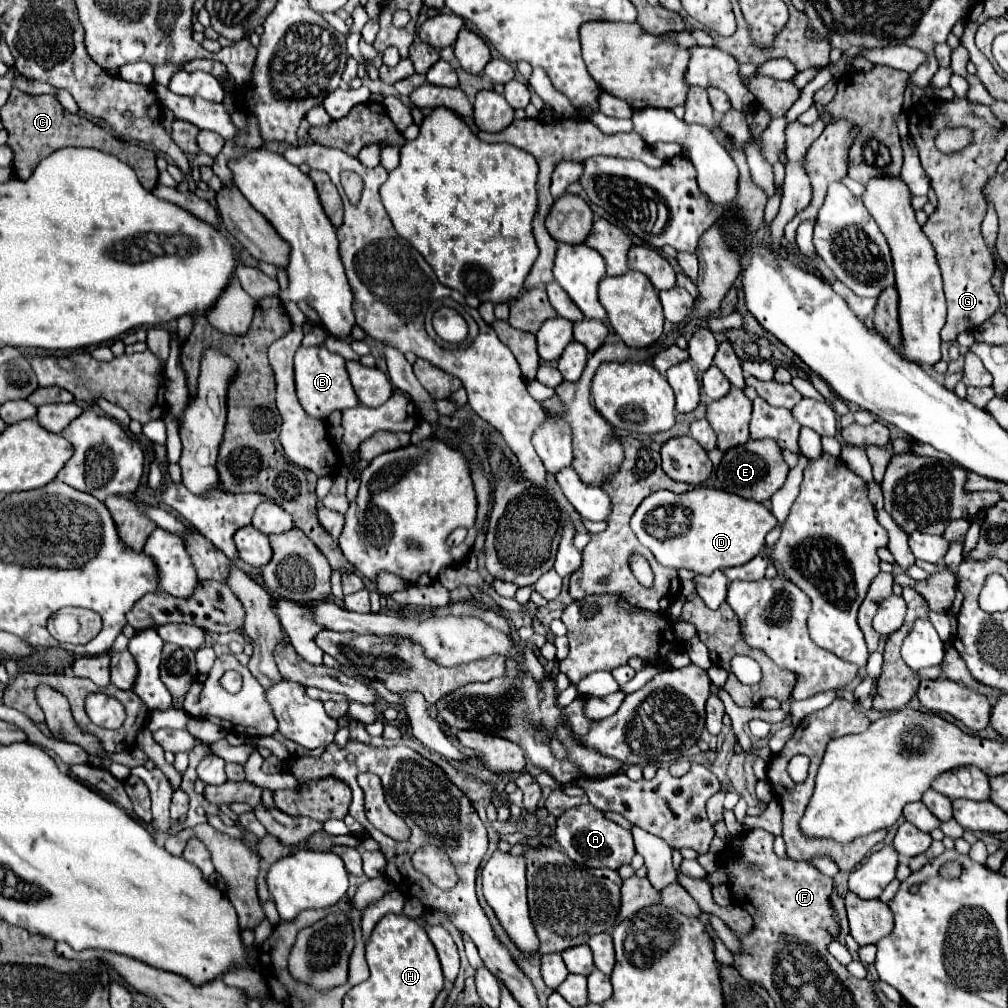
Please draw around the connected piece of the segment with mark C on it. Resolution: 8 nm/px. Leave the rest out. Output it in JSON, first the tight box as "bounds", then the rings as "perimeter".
{"bounds":[1,89,157,191],"perimeter":[[[11,89],[7,103],[1,109],[1,123],[9,133],[9,141],[7,145],[13,149],[15,159],[13,159],[13,167],[15,167],[15,175],[17,179],[29,179],[33,169],[37,167],[37,163],[51,155],[53,151],[61,149],[61,147],[95,147],[99,151],[105,153],[113,153],[117,155],[121,161],[129,163],[141,185],[151,191],[153,185],[157,183],[157,167],[155,167],[155,153],[151,149],[143,149],[143,147],[133,147],[117,137],[113,137],[109,131],[93,125],[91,121],[79,117],[79,115],[71,115],[67,109],[63,109],[63,105],[53,97],[53,95],[39,95],[39,97],[27,97],[23,91],[19,89]]]}

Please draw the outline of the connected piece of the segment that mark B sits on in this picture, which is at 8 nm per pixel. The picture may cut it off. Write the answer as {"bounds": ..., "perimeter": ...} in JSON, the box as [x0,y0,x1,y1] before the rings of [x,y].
{"bounds":[295,347,359,421],"perimeter":[[[301,347],[295,355],[295,387],[301,407],[309,417],[325,421],[333,411],[343,411],[359,405],[355,389],[347,377],[345,359],[341,355],[329,353],[325,347]]]}

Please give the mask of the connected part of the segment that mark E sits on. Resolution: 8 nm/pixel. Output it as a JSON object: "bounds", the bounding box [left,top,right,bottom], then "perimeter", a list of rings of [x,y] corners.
{"bounds":[717,439,789,503],"perimeter":[[[749,439],[745,445],[737,445],[729,451],[725,451],[725,455],[717,467],[717,481],[719,481],[719,487],[727,493],[735,493],[739,497],[763,503],[763,501],[771,499],[771,495],[777,489],[783,487],[783,483],[787,479],[787,471],[789,471],[789,467],[783,461],[781,449],[775,441]]]}

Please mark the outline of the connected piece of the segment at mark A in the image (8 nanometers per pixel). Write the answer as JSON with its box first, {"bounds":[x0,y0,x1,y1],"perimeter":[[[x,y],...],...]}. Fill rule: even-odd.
{"bounds":[555,803,635,869],"perimeter":[[[589,803],[579,805],[579,807],[571,807],[557,819],[555,839],[561,845],[561,849],[567,853],[569,859],[573,859],[579,865],[587,865],[587,867],[619,869],[621,865],[631,863],[631,859],[635,855],[631,831],[619,827],[613,821],[607,821],[603,817],[603,813]]]}

